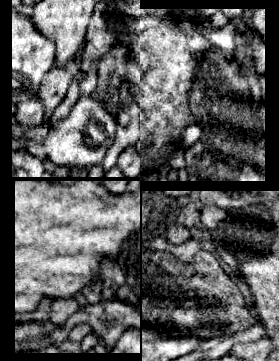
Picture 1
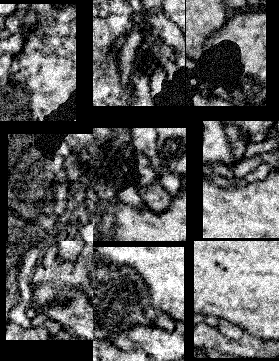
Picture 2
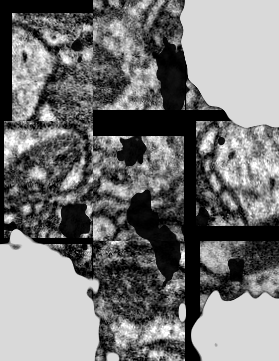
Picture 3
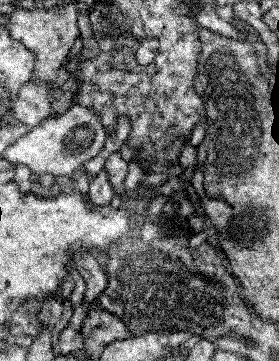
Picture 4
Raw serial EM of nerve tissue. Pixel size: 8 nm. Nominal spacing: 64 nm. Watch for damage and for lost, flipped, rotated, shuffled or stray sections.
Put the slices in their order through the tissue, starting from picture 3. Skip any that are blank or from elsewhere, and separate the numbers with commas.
3, 4, 1, 2

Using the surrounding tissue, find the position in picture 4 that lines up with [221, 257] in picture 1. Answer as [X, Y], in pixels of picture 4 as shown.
[224, 250]

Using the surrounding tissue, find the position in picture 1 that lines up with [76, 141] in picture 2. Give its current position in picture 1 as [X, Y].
[181, 124]

